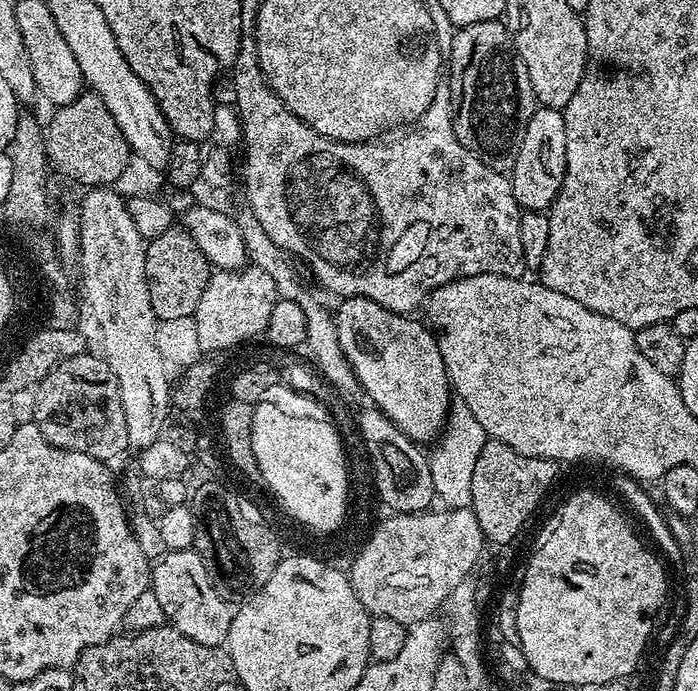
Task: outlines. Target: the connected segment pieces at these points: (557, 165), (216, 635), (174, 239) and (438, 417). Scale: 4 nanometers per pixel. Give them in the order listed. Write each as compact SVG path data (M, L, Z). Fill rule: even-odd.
M537 107L536 112L530 118L526 126L526 134L522 134L522 146L518 150L518 158L514 162L510 173L514 198L520 204L521 209L530 212L547 212L556 201L560 193L562 178L566 174L566 122L564 114L558 108Z
M192 548L165 552L161 560L150 568L150 596L156 599L158 607L164 611L169 625L177 628L186 638L211 648L221 647L230 634L233 605L218 594L208 573L208 567L200 555Z
M170 227L158 234L158 238L147 241L146 278L150 290L150 306L154 306L157 321L193 316L198 298L202 298L202 290L206 290L206 282L212 274L213 269L202 250L183 227Z
M345 296L334 308L338 340L342 342L342 354L352 367L357 385L369 396L375 407L381 408L396 425L421 446L428 446L443 433L450 415L454 393L448 383L448 371L442 362L442 350L438 350L436 334L427 323L412 320L411 315L386 310L378 302L361 296Z

